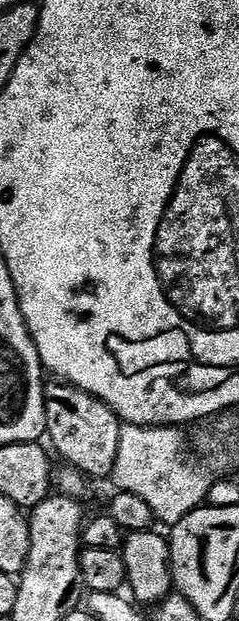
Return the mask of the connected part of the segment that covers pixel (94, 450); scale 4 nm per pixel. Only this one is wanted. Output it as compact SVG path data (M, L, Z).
M51 381L51 382L48 382L46 386L44 386L43 388L43 399L45 400L45 402L47 402L47 404L45 405L45 417L47 418L47 429L45 435L48 440L51 438L52 444L50 443L50 446L53 448L53 451L54 451L53 446L55 446L56 452L54 451L54 454L56 456L58 456L57 454L59 454L60 457L64 459L62 462L66 464L66 466L75 468L80 472L80 474L86 476L88 480L93 481L93 479L103 479L103 478L105 478L106 480L108 477L111 477L114 473L114 465L118 457L119 443L122 441L122 433L120 431L121 420L119 416L116 415L115 410L113 410L112 407L110 407L109 405L105 405L97 397L93 397L89 393L85 393L84 391L82 391L80 387L72 387L71 384L64 383L62 381Z

